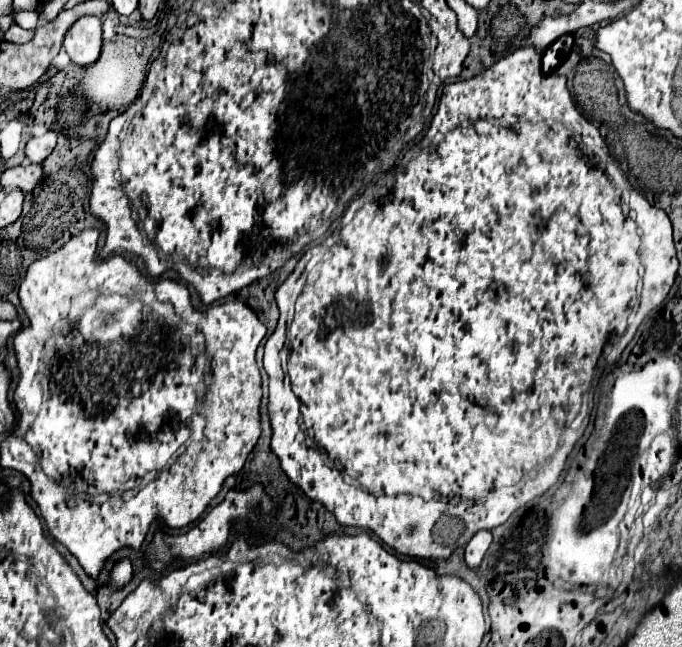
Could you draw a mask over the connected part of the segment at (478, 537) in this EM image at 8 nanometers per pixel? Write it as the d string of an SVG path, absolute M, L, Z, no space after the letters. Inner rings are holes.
M478 531L466 545L466 563L468 567L478 567L482 563L484 553L488 551L492 543L492 533L490 531Z

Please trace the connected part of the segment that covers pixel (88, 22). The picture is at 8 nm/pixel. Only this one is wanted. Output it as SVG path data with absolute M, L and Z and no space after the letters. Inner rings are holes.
M96 15L80 17L64 37L64 49L76 65L90 65L100 57L102 21Z

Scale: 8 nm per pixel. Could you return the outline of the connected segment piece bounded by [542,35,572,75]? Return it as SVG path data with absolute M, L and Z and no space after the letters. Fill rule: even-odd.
M567 35L560 37L552 45L548 45L548 49L544 51L544 55L542 55L542 71L546 75L556 71L568 59L568 55L572 53L572 47L564 45L566 37Z

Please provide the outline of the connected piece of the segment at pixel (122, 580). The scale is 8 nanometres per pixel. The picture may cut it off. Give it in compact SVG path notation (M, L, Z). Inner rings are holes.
M120 561L120 563L116 563L114 565L114 571L112 571L112 577L110 577L110 591L114 591L114 589L118 589L118 587L122 587L122 585L126 585L128 581L132 579L132 563L128 561Z

